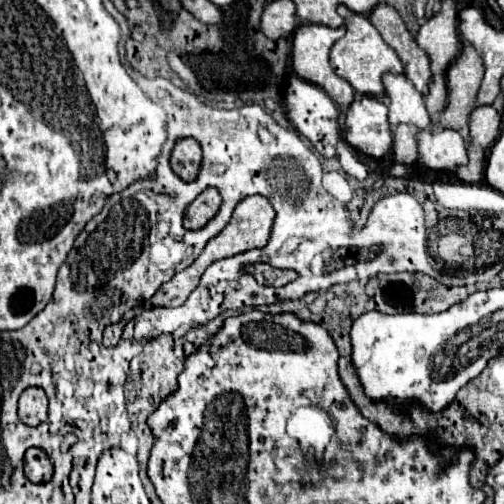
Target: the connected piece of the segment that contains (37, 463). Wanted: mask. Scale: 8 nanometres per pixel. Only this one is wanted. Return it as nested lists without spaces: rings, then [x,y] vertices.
[[[29,449],[25,453],[25,477],[31,483],[47,483],[53,477],[53,463],[43,449]]]

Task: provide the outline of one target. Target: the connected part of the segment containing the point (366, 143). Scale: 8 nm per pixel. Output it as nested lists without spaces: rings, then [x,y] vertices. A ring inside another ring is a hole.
[[[363,95],[363,97],[357,97],[347,115],[345,115],[345,139],[351,147],[355,147],[357,151],[369,155],[369,157],[375,157],[375,159],[381,159],[385,155],[389,155],[391,151],[391,125],[387,121],[387,105],[381,103],[377,97],[371,97],[371,95]]]

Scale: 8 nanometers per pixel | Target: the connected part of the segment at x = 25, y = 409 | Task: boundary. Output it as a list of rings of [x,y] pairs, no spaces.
[[[29,387],[21,393],[19,417],[29,427],[37,427],[47,419],[47,395],[41,387]]]

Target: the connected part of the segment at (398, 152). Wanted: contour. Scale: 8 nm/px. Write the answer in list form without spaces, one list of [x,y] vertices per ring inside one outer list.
[[[395,125],[393,127],[393,157],[397,163],[411,165],[417,161],[417,141],[415,125]]]

